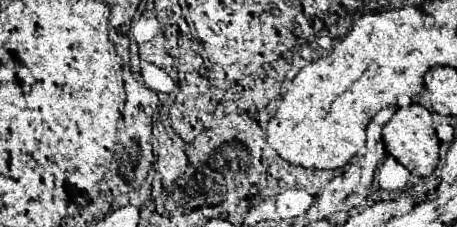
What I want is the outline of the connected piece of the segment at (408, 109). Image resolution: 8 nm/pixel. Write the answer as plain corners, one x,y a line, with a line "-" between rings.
406,104
396,110
392,120
382,128
384,148
412,174
428,176
436,168
438,158
438,138
432,128
432,114
420,104

